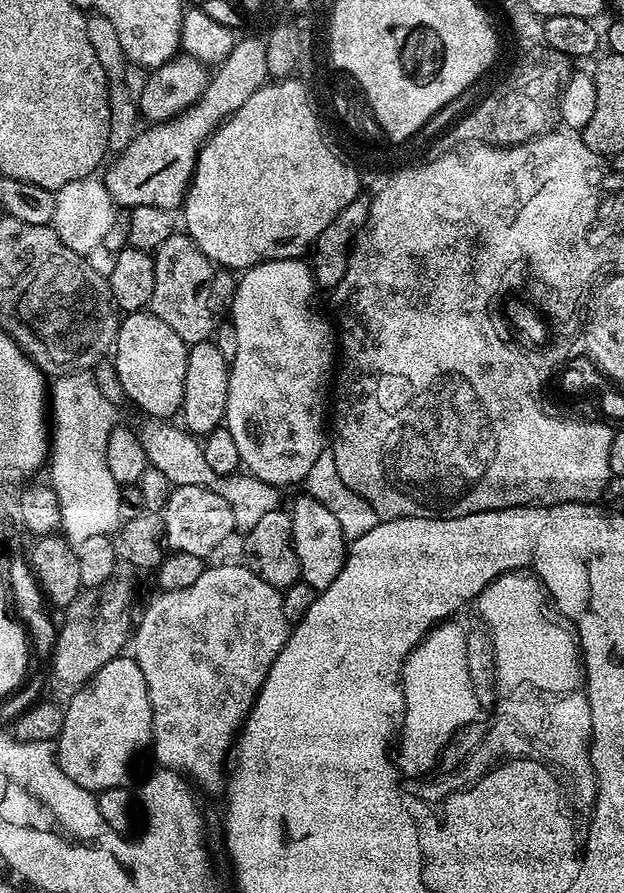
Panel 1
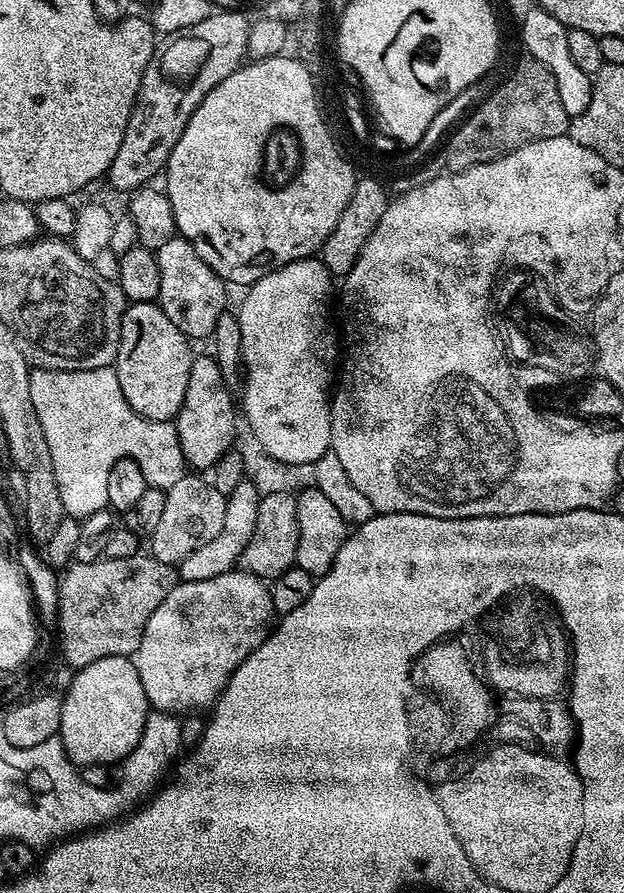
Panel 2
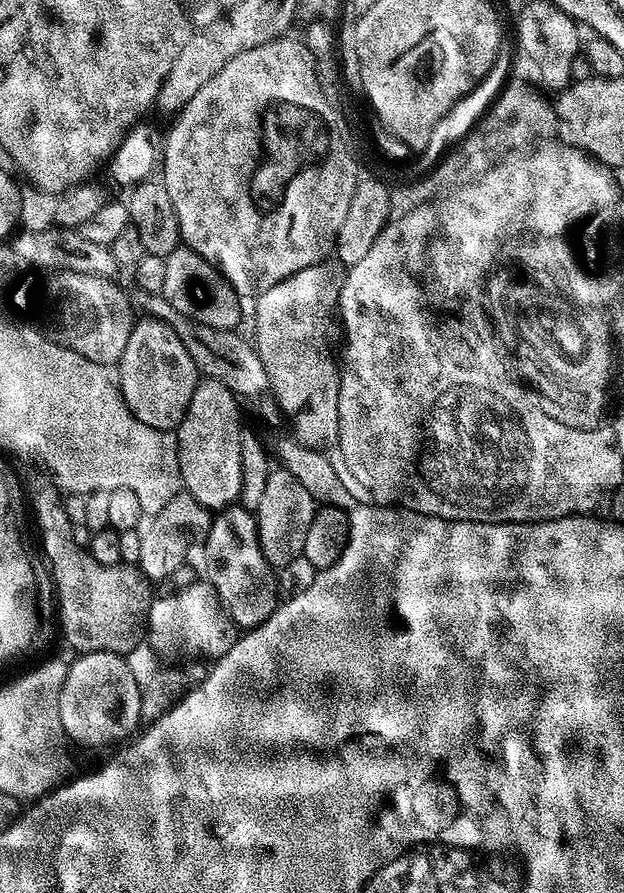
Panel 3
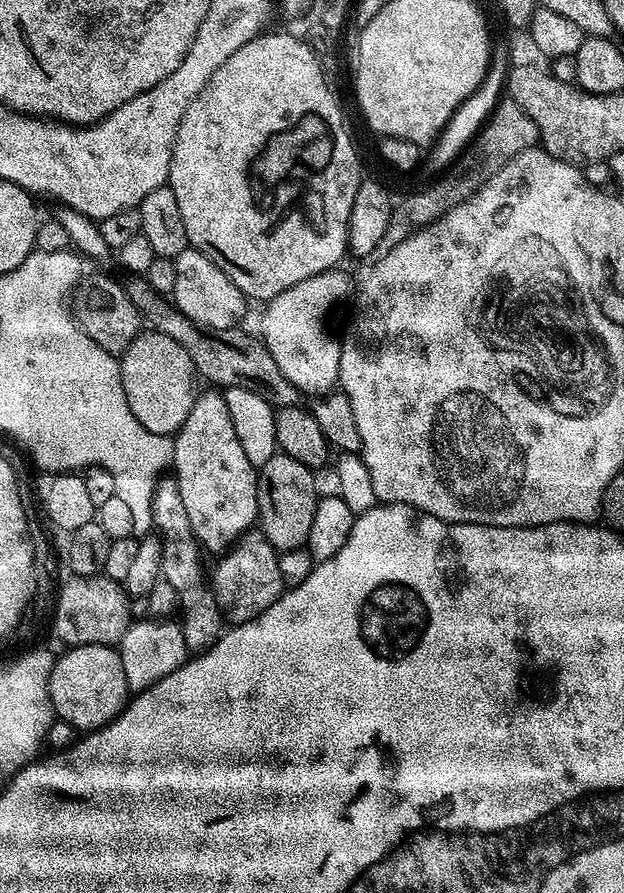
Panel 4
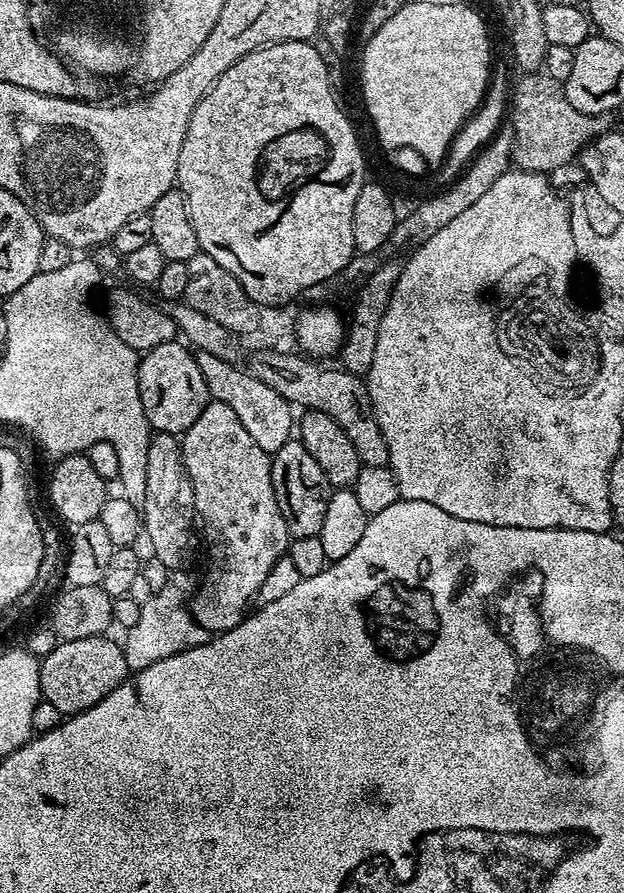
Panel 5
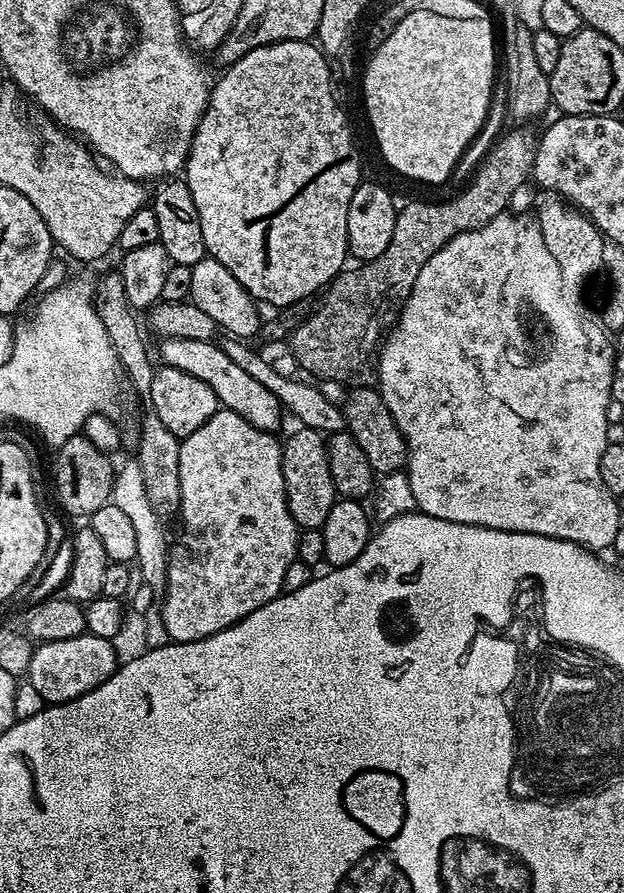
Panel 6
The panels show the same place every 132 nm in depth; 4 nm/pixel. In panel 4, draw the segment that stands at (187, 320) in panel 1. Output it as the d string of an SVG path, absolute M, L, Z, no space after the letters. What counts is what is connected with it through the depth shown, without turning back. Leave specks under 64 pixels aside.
M191 246L178 254L175 261L174 288L170 299L179 312L186 314L186 318L190 318L202 328L226 330L243 325L250 301L242 294L242 290L238 290L238 286L234 286L234 282L230 282L228 275L217 264L210 262L206 254Z

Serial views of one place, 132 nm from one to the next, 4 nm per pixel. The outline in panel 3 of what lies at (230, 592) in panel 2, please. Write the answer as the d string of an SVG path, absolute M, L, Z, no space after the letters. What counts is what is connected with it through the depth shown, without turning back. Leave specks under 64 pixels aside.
M197 582L179 590L169 591L169 593L169 596L157 595L155 599L153 599L150 610L148 611L148 623L146 625L146 643L149 644L149 646L152 647L158 655L160 655L161 660L165 662L176 662L172 660L208 660L207 662L215 662L219 660L220 657L227 654L230 650L230 646L234 646L234 642L238 638L238 627L224 608L219 595L212 588L212 585L207 582Z

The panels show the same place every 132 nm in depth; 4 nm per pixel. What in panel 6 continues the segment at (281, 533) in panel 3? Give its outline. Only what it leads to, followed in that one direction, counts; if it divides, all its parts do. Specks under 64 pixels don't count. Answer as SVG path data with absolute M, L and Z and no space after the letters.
M300 424L296 429L294 428L283 437L279 445L288 508L292 512L294 522L302 530L323 529L326 514L330 514L330 506L334 506L338 498L338 489L330 474L330 462L326 462L324 438L321 429L314 428L311 424Z

